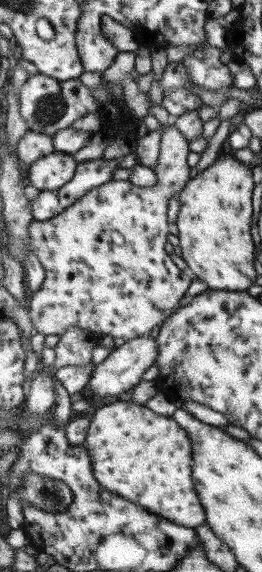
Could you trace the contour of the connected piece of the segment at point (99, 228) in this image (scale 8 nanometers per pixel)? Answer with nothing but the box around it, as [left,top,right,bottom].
[27,122,194,341]

